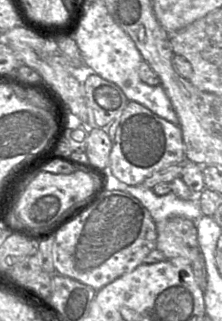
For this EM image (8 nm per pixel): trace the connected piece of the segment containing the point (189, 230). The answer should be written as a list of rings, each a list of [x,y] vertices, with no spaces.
[[[170,217],[157,222],[156,249],[166,259],[193,259],[201,254],[195,222],[183,217]]]

